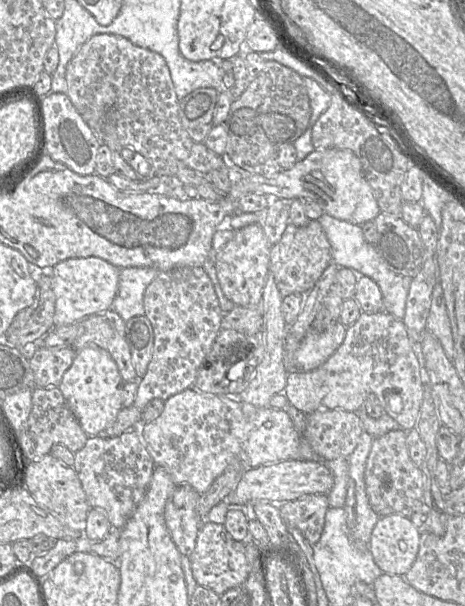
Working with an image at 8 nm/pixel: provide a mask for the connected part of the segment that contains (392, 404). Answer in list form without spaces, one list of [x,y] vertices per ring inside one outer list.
[[[385,310],[377,313],[361,311],[355,323],[347,327],[342,344],[322,365],[312,371],[296,371],[288,374],[284,394],[290,404],[305,414],[310,414],[319,408],[345,409],[355,412],[363,405],[369,394],[374,394],[385,413],[391,416],[401,429],[409,431],[416,427],[424,396],[415,342],[410,337],[403,320],[396,319]]]

